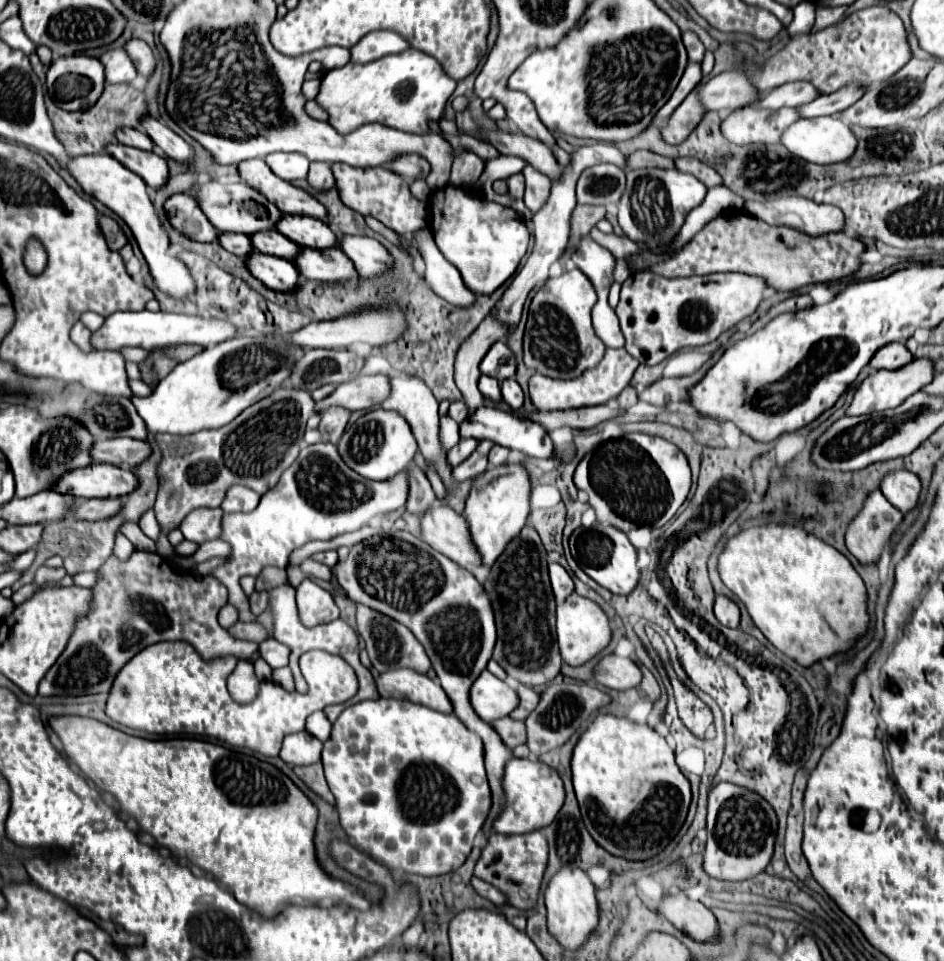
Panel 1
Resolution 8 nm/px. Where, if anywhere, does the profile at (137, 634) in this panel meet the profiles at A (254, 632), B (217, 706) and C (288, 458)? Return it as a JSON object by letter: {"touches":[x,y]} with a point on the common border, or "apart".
{"A":{"touches":[241,639]},"B":{"touches":[172,640]},"C":{"touches":[162,556]}}

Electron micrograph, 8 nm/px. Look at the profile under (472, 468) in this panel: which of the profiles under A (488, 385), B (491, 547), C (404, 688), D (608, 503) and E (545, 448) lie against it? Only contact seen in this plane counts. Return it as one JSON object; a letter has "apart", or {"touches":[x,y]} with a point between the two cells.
{"A":"apart","B":{"touches":[481,473]},"C":"apart","D":"apart","E":{"touches":[488,439]}}

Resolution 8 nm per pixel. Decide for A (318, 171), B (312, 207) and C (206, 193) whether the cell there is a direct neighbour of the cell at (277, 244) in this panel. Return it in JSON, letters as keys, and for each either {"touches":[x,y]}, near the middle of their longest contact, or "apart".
{"A":"apart","B":"apart","C":{"touches":[263,230]}}

